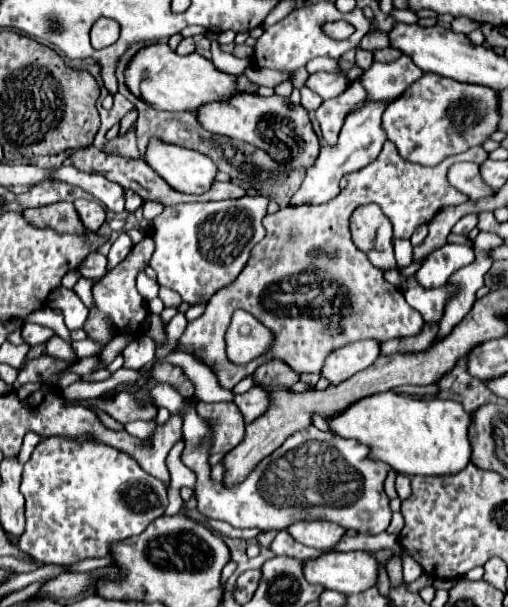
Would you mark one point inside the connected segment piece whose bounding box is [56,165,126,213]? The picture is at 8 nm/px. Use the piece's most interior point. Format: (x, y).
(109, 194)

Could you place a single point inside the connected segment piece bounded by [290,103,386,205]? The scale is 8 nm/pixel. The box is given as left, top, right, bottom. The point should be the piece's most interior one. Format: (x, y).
(361, 139)

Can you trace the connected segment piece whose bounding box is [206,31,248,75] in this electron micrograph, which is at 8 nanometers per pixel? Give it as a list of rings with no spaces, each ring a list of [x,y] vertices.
[[[206,31],[206,37],[208,37],[210,43],[212,43],[212,61],[214,61],[214,65],[216,65],[220,71],[224,71],[224,73],[242,75],[242,73],[244,73],[244,67],[248,65],[248,61],[246,61],[246,59],[238,59],[238,57],[234,57],[232,53],[224,53],[224,51],[220,49],[220,45],[218,45],[218,35],[216,35],[216,33]]]

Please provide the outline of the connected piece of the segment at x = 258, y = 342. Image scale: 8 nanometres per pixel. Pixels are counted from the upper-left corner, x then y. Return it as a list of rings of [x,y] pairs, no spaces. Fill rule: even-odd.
[[[236,311],[226,333],[228,359],[244,365],[254,357],[262,355],[272,343],[272,333],[250,313]]]

